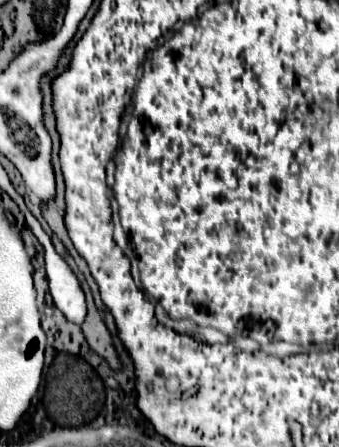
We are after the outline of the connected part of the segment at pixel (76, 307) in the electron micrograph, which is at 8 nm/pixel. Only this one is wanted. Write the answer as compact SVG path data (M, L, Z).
M45 235L45 239L39 239L39 243L45 249L45 267L47 267L47 279L49 279L49 293L57 305L57 309L71 321L81 325L87 315L85 295L79 285L79 279L71 271L71 267L65 263L61 255L57 255L51 239Z

